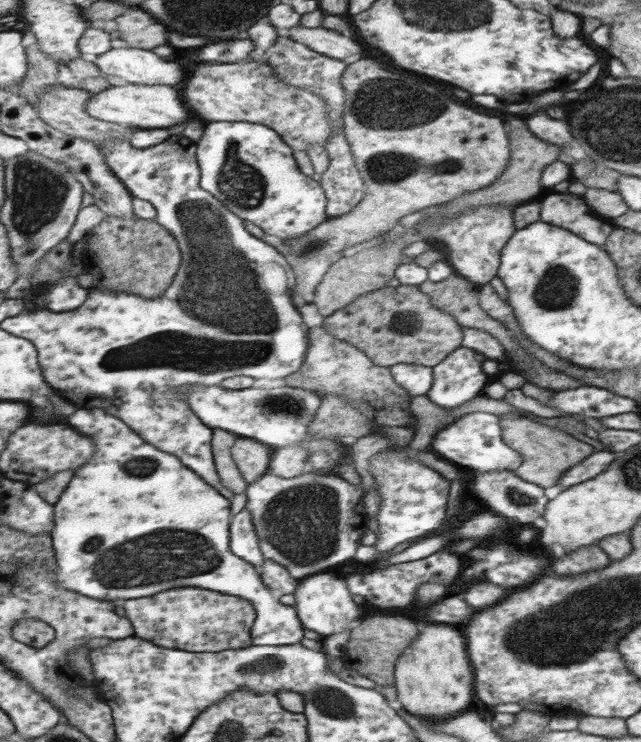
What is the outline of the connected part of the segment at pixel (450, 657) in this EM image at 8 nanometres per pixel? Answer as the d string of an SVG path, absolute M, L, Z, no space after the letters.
M423 626L423 636L399 654L394 665L395 696L399 707L411 716L445 720L469 708L473 698L473 672L469 668L465 642L453 626Z

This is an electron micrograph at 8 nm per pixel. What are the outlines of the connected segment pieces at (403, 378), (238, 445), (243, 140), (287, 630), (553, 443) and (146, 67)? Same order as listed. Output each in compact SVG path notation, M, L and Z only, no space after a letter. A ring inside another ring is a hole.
M397 363L389 367L393 378L411 397L425 395L434 382L433 368L413 363Z
M239 437L232 448L233 458L239 467L239 474L248 483L259 480L270 470L271 455L275 448Z
M209 122L205 123L202 137L195 144L202 172L202 188L222 200L231 212L259 226L265 234L283 239L295 238L319 226L327 218L326 194L321 185L299 172L290 146L273 129L247 122Z
M78 408L75 414L68 417L67 422L79 429L83 434L89 435L91 439L97 440L99 444L99 456L95 456L95 460L91 464L87 464L87 468L83 468L83 472L77 472L77 476L67 486L67 490L63 492L63 496L55 507L55 530L53 530L52 538L54 540L54 548L57 556L57 575L55 575L55 582L71 592L79 592L79 594L87 596L91 599L101 601L115 601L121 603L122 601L145 598L145 596L153 596L157 592L171 590L171 588L181 588L181 586L195 586L195 588L207 588L223 594L239 596L241 599L247 600L253 605L254 612L257 614L250 628L251 645L255 646L285 646L285 644L299 644L303 637L302 625L297 619L296 611L292 606L283 606L279 600L270 597L267 587L260 580L260 576L255 574L253 566L249 562L237 556L231 550L231 531L229 520L231 520L231 498L226 497L223 493L217 491L211 484L207 484L199 474L195 474L193 470L185 468L181 464L181 458L161 452L155 446L147 444L138 432L135 432L121 417L111 416L105 410L99 408ZM123 464L159 464L153 468L141 468L141 470L149 470L149 474L139 474L135 468L131 466L123 466Z
M507 414L504 416L505 420L499 420L501 422L501 432L503 432L501 440L521 455L521 464L517 466L514 474L524 481L539 485L544 490L558 484L563 472L566 472L571 466L575 466L595 451L591 445L581 444L569 434L563 434L559 430L553 430L553 428L551 430L543 428L543 426L539 426L539 422L535 424L531 418L517 416L517 418L511 420Z
M116 44L109 52L100 54L95 63L103 75L128 76L133 84L179 86L185 82L186 73L176 61L159 57L147 49Z

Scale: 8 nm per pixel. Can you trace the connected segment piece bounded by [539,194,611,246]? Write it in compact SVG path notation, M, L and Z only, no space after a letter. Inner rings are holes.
M551 194L541 204L541 222L559 224L559 228L567 228L583 236L583 240L591 240L591 244L601 246L610 236L611 226L593 218L583 204L583 200L567 194Z

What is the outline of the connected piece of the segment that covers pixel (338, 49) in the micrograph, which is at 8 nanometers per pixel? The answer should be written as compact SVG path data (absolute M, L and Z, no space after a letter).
M293 26L284 34L301 44L307 45L315 52L338 62L347 56L353 56L353 54L357 56L360 53L359 46L351 39L351 36L341 36L341 34L335 34L331 30Z

